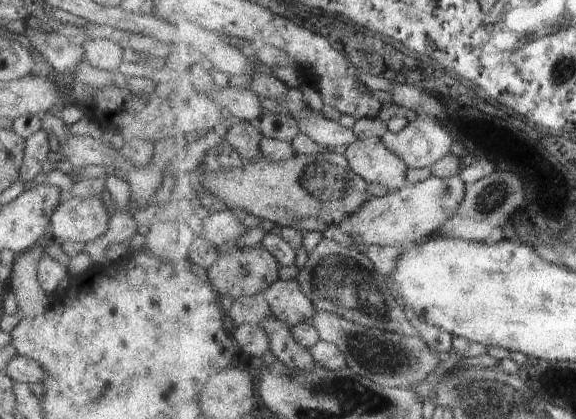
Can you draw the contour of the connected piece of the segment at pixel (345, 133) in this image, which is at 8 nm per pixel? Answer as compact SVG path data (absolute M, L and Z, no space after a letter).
M302 87L291 89L285 103L282 103L284 111L287 111L299 121L302 133L307 133L311 139L324 147L337 147L337 145L353 145L359 136L354 128L343 127L340 122L332 121L325 117L321 111L313 109L303 95Z

